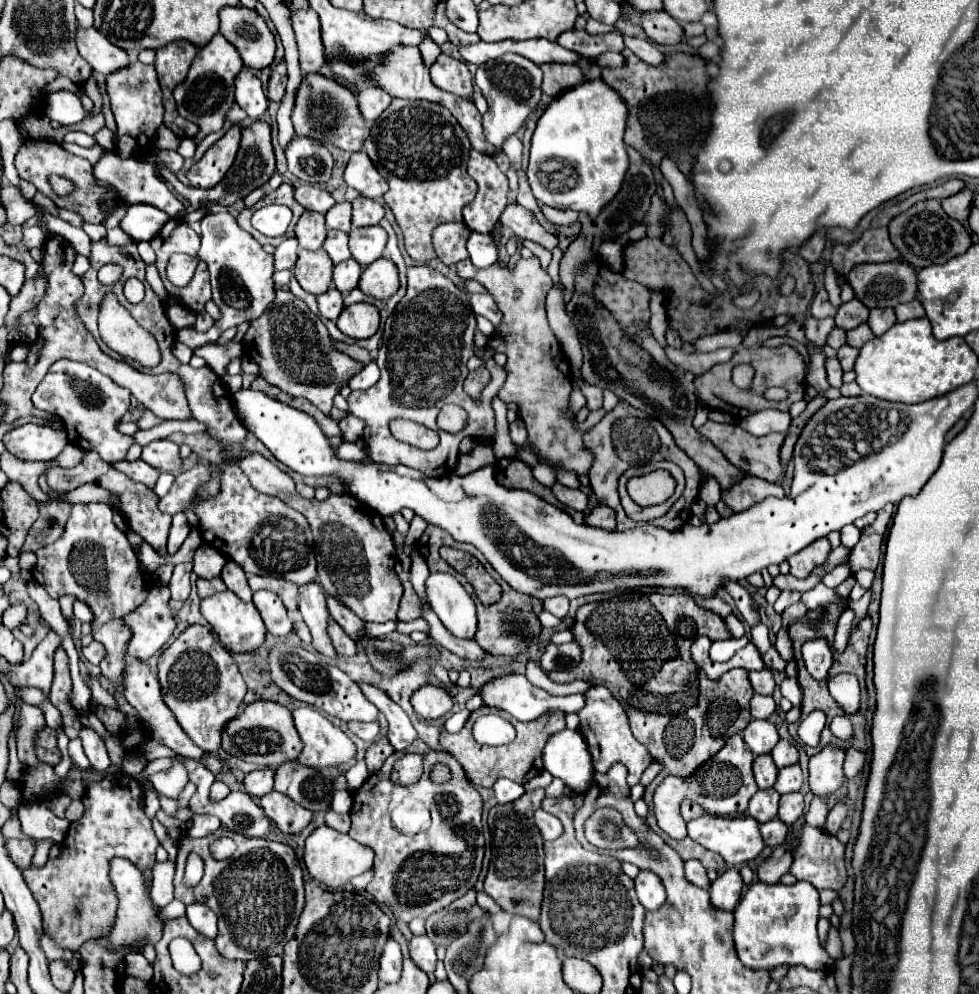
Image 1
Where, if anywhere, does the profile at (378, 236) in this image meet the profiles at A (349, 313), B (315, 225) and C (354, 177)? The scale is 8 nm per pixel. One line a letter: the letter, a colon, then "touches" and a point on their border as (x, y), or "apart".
A: apart
B: apart
C: apart

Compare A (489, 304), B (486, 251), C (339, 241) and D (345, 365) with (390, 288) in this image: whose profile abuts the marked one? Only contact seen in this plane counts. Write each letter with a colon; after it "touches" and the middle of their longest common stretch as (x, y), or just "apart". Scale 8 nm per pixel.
A: apart
B: apart
C: apart
D: apart

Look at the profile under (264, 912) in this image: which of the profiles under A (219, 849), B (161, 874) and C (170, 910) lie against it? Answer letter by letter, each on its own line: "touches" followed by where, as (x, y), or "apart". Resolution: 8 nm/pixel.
A: touches (225, 857)
B: touches (173, 879)
C: touches (180, 901)

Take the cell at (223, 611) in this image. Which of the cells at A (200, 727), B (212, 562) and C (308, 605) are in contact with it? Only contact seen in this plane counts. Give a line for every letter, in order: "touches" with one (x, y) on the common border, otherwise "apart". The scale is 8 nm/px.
A: touches (218, 639)
B: apart
C: apart

